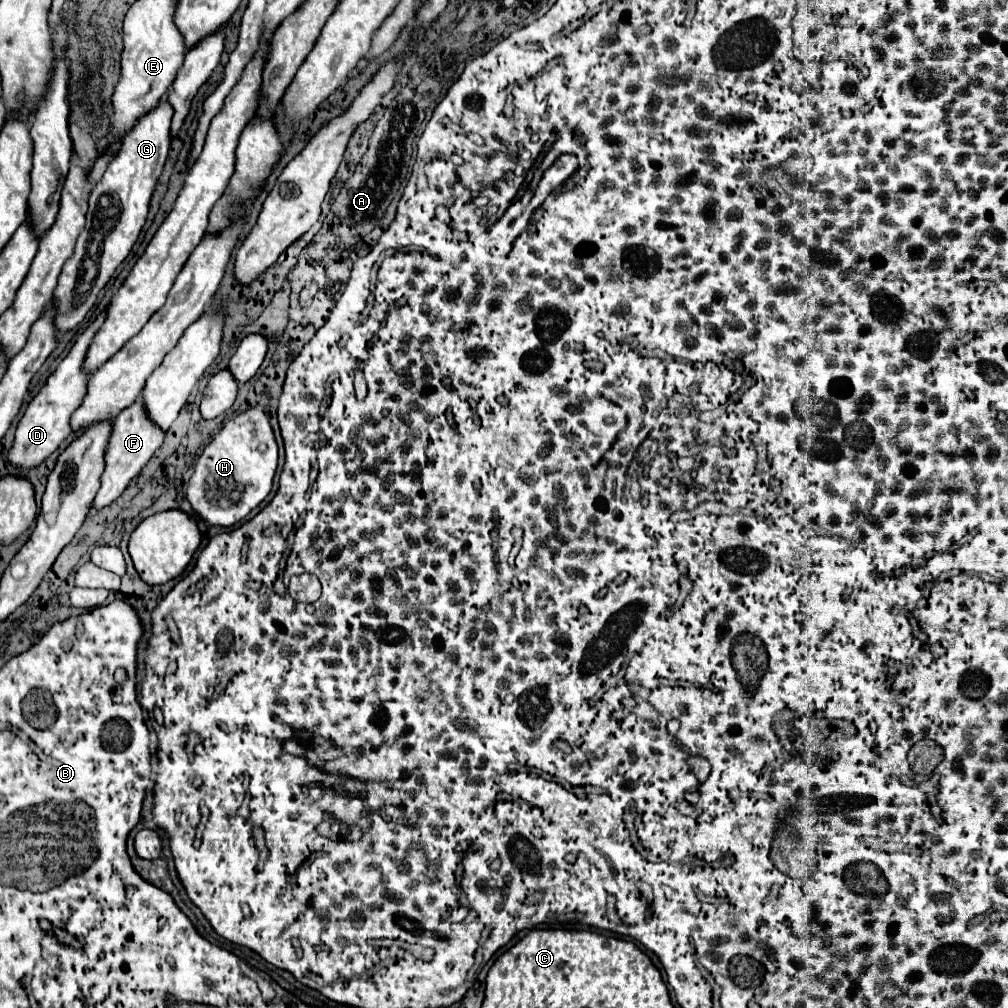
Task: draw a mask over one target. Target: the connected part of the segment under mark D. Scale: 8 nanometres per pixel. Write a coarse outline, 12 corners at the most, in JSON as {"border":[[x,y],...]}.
{"border":[[105,312],[81,334],[17,424],[7,460],[35,468],[69,436],[87,392],[83,360]]}

